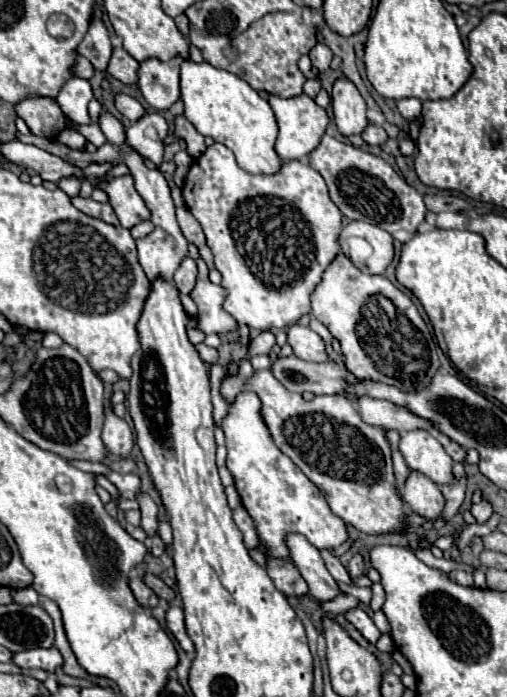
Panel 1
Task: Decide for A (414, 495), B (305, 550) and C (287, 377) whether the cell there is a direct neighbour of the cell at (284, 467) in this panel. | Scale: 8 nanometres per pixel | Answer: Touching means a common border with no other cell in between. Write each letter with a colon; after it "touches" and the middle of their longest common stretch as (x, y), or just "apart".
A: apart
B: touches (305, 539)
C: apart

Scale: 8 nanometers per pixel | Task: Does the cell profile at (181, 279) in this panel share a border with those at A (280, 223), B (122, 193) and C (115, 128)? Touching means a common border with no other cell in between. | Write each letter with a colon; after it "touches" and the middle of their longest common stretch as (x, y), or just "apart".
A: apart
B: apart
C: touches (178, 267)

